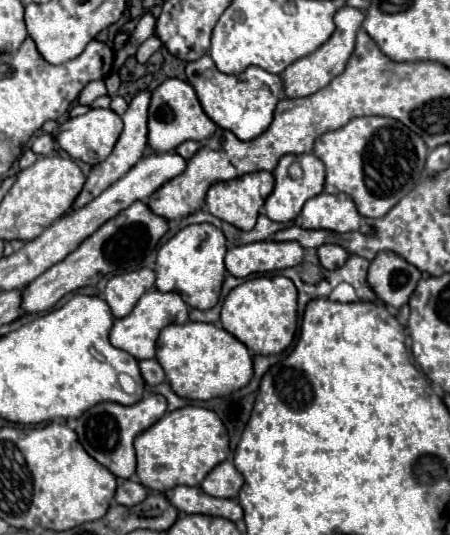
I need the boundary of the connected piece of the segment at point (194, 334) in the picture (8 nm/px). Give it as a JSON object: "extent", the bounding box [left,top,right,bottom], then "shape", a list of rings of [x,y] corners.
{"extent":[156,322,252,400],"shape":[[[206,322],[166,326],[156,342],[156,360],[166,372],[174,394],[188,400],[210,400],[244,388],[252,378],[252,356],[248,348],[222,328]]]}

